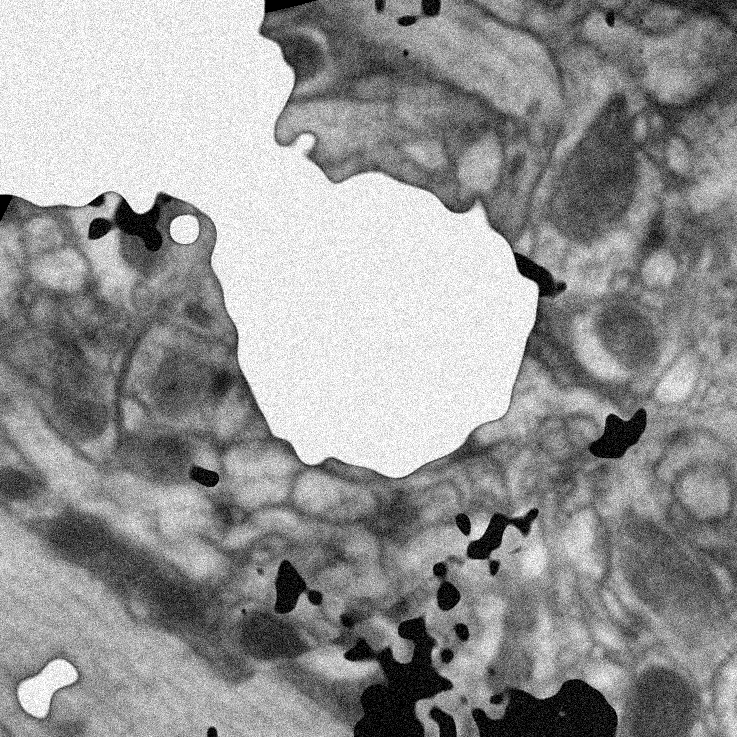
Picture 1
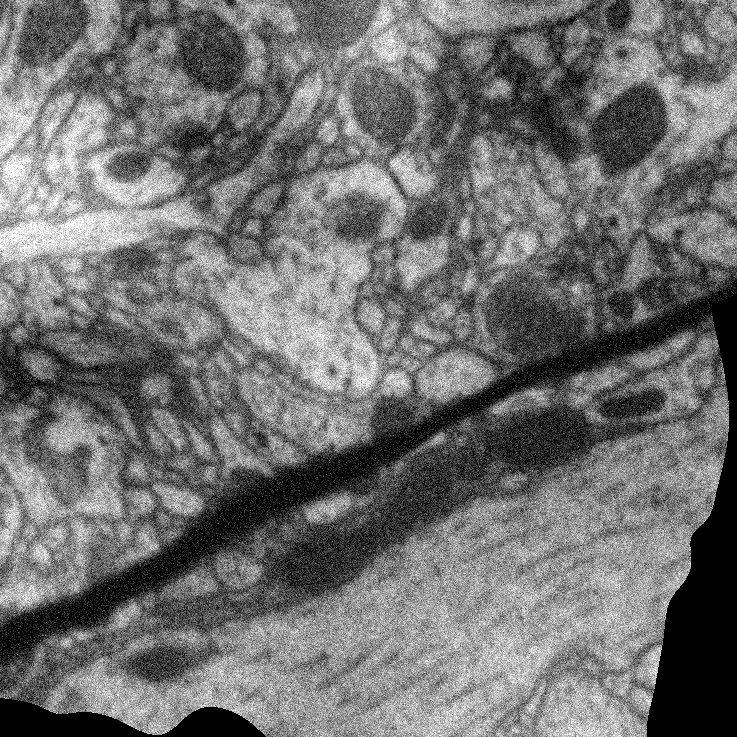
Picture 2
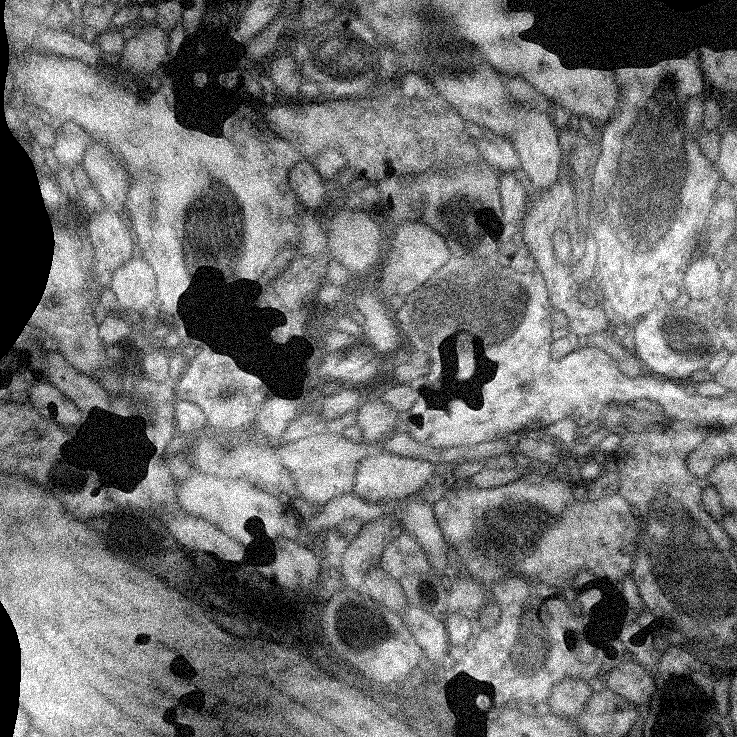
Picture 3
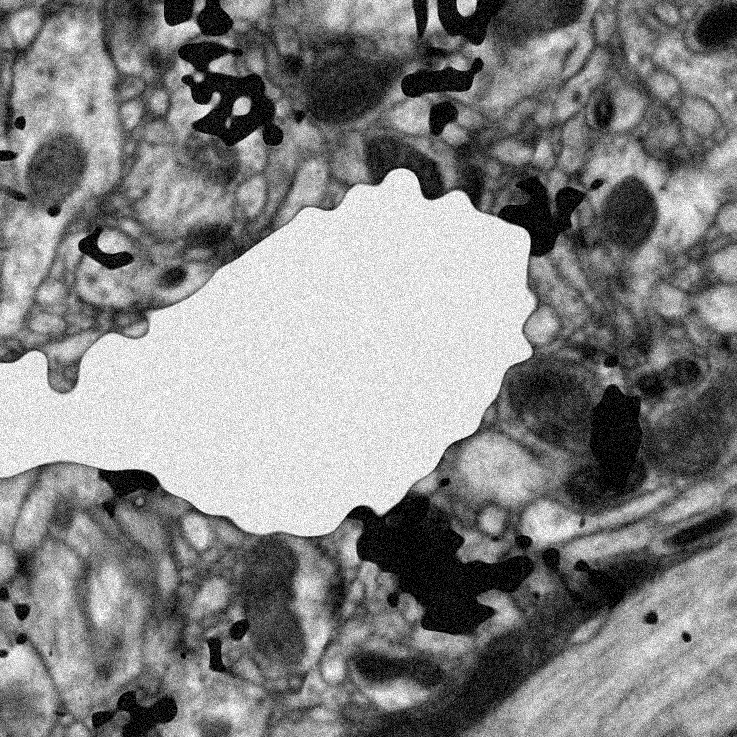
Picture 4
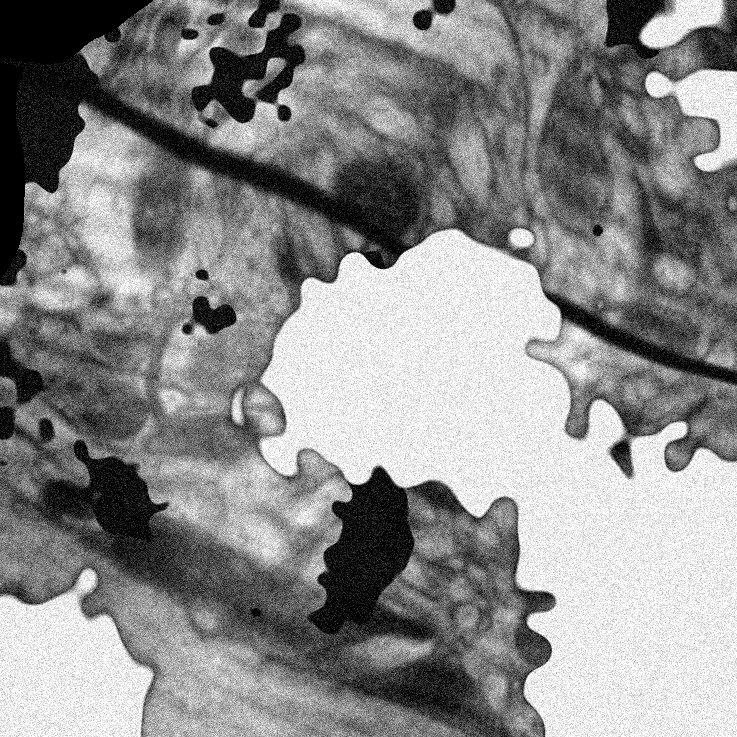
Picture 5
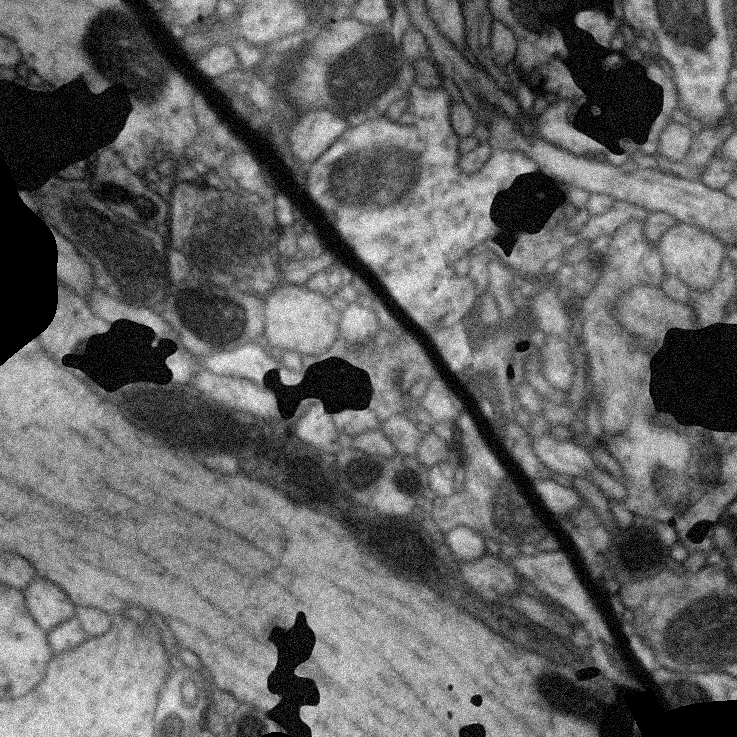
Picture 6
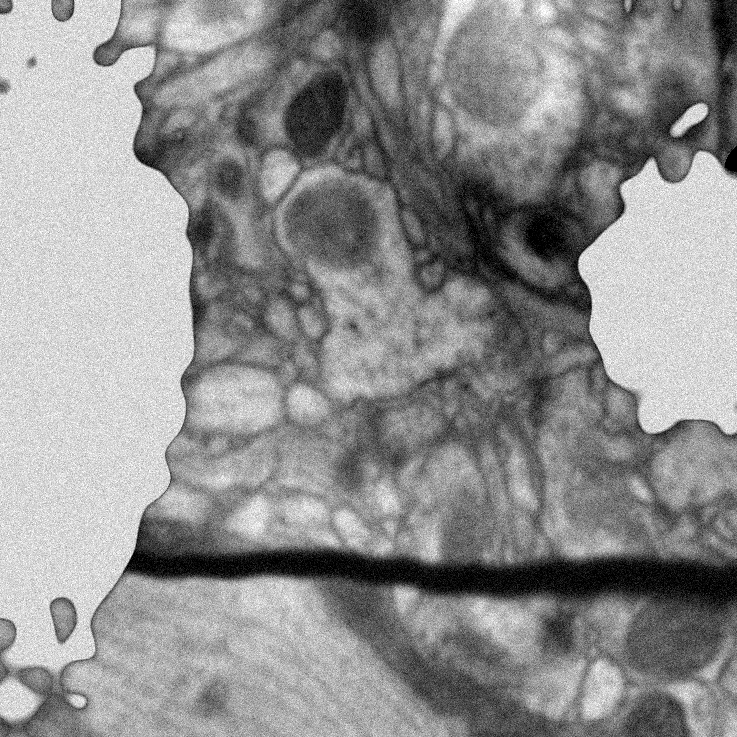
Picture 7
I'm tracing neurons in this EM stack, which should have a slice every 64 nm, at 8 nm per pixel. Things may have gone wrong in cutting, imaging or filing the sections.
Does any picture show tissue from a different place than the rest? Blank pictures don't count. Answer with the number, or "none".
none

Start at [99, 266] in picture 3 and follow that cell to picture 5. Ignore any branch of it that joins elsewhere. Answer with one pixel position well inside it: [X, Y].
[52, 253]

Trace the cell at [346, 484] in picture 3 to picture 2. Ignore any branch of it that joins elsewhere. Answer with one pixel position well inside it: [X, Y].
[456, 373]

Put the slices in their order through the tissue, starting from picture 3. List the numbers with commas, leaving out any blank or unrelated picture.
3, 1, 5, 7, 6, 2, 4

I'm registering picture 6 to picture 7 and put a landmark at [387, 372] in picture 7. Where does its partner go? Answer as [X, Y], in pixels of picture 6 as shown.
[415, 307]

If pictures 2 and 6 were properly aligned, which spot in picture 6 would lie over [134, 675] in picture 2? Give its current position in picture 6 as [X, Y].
[580, 710]

